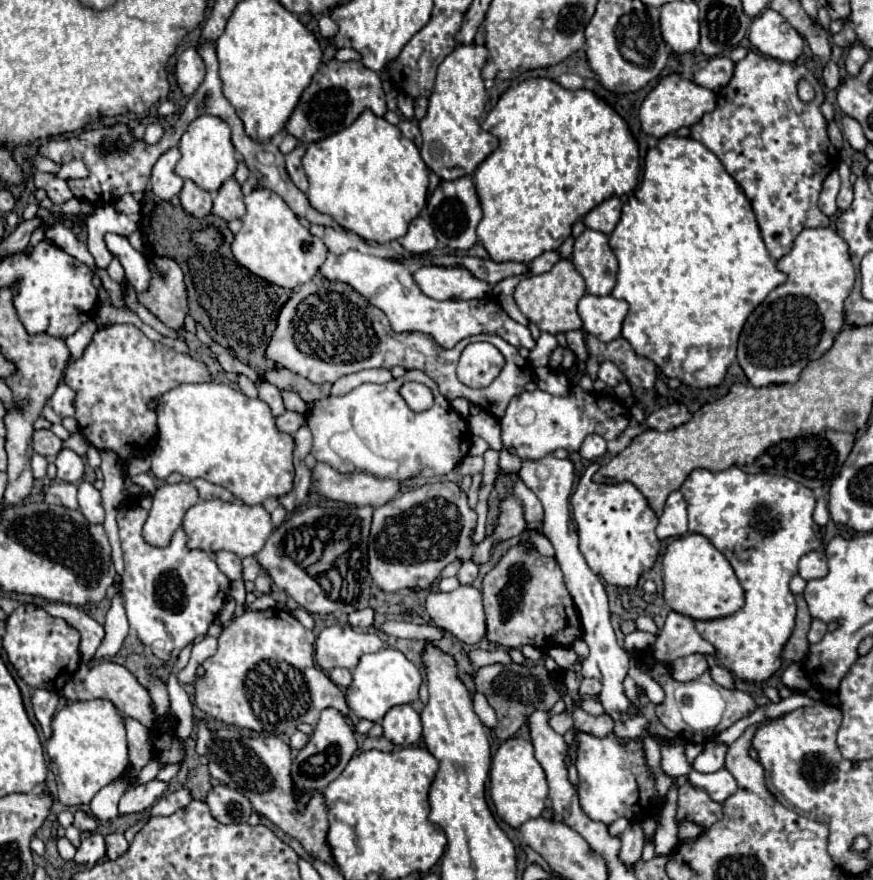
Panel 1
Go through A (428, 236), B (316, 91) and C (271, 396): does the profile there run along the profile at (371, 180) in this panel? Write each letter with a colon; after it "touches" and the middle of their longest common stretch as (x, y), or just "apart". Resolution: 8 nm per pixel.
A: touches (408, 227)
B: touches (348, 126)
C: apart

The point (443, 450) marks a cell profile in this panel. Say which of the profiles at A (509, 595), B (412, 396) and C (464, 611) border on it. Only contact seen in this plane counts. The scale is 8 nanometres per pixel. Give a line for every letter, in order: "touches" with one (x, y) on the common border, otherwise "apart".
A: apart
B: touches (405, 399)
C: apart

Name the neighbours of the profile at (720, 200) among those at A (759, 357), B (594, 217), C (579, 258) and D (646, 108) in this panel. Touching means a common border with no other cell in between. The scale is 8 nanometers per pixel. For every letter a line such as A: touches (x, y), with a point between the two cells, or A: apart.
A: touches (759, 304)
B: touches (619, 217)
C: touches (616, 261)
D: touches (665, 135)

